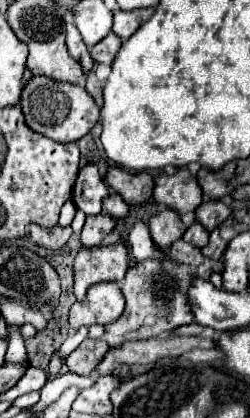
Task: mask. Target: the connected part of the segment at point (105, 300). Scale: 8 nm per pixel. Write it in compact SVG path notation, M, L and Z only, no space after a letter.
M98 282L88 288L82 302L74 302L70 308L70 326L82 324L108 324L118 320L124 310L124 296L116 282Z

